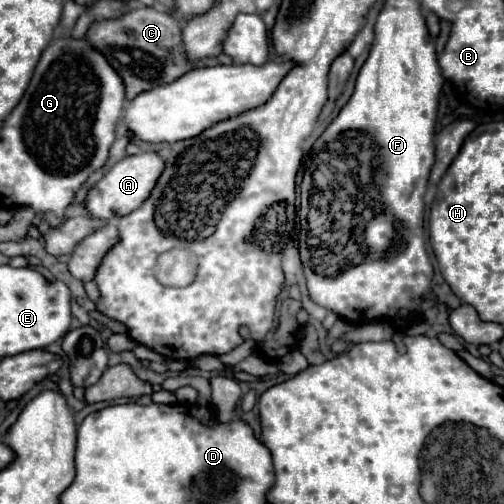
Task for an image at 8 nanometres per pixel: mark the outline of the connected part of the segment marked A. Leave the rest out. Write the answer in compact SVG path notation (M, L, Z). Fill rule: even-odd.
M149 151L139 155L129 155L121 161L117 161L99 181L99 187L95 187L87 199L87 213L97 219L117 219L123 215L129 215L131 211L139 209L141 203L149 197L149 191L153 191L157 179L161 177L161 171L165 169L165 161L161 155Z

